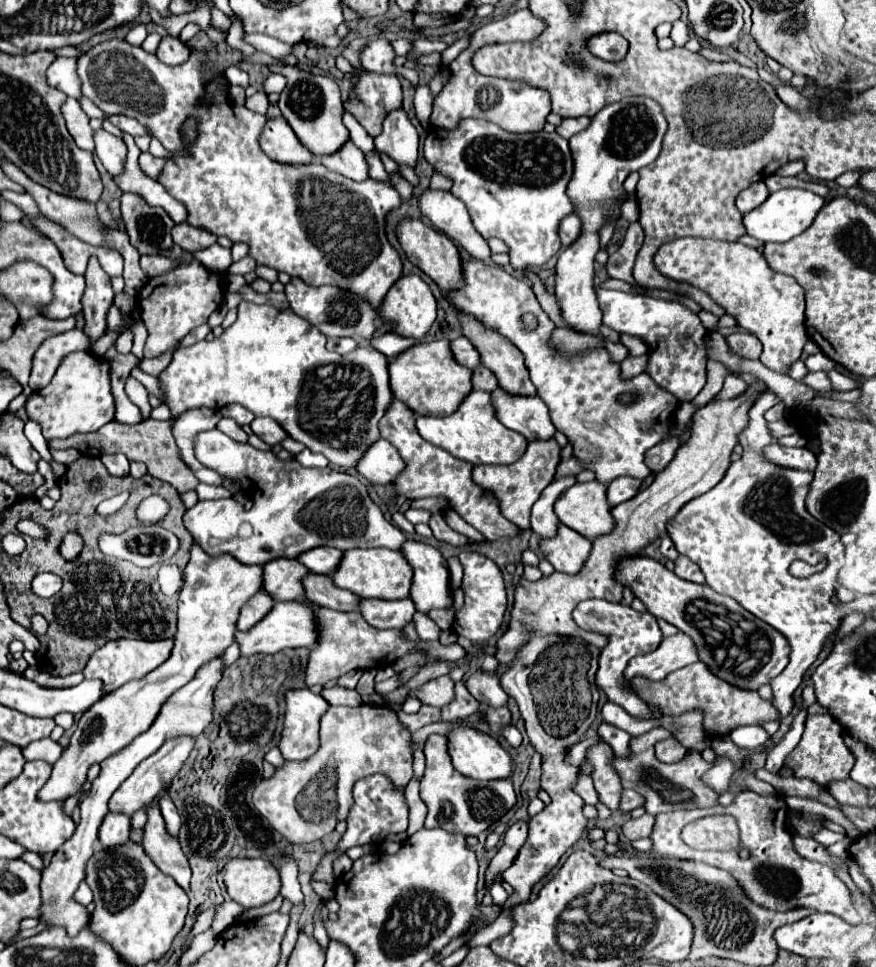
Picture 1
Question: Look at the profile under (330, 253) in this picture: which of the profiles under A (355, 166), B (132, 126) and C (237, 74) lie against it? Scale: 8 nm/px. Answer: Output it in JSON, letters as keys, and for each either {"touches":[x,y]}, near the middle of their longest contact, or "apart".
{"A":{"touches":[340,174]},"B":{"touches":[132,118]},"C":{"touches":[226,78]}}

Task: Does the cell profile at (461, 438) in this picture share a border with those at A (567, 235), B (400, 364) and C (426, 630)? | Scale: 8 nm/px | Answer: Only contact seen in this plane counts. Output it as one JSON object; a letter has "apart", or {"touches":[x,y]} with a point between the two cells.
{"A":"apart","B":{"touches":[447,414]},"C":"apart"}

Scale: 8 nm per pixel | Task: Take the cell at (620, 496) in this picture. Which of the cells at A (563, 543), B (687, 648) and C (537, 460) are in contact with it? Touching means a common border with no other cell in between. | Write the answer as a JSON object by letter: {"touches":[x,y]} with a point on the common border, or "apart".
{"A":"apart","B":"apart","C":"apart"}

